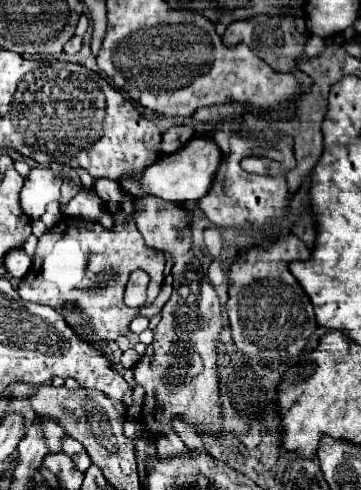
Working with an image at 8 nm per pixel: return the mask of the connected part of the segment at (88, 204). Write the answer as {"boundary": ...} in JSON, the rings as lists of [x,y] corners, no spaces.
{"boundary":[[[82,189],[64,209],[62,215],[68,217],[80,217],[80,219],[90,219],[90,221],[98,221],[104,229],[114,231],[114,219],[112,213],[108,211],[106,203],[92,191],[92,189]]]}

